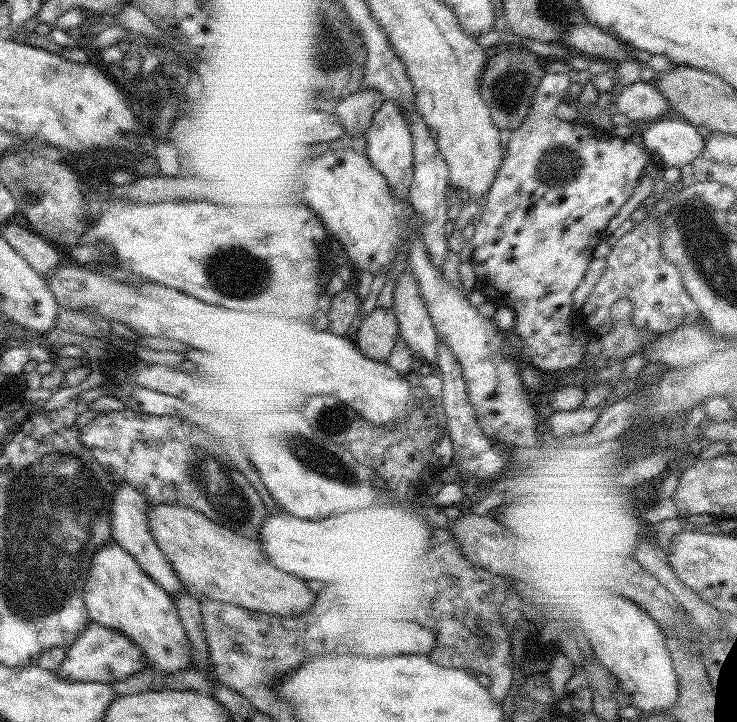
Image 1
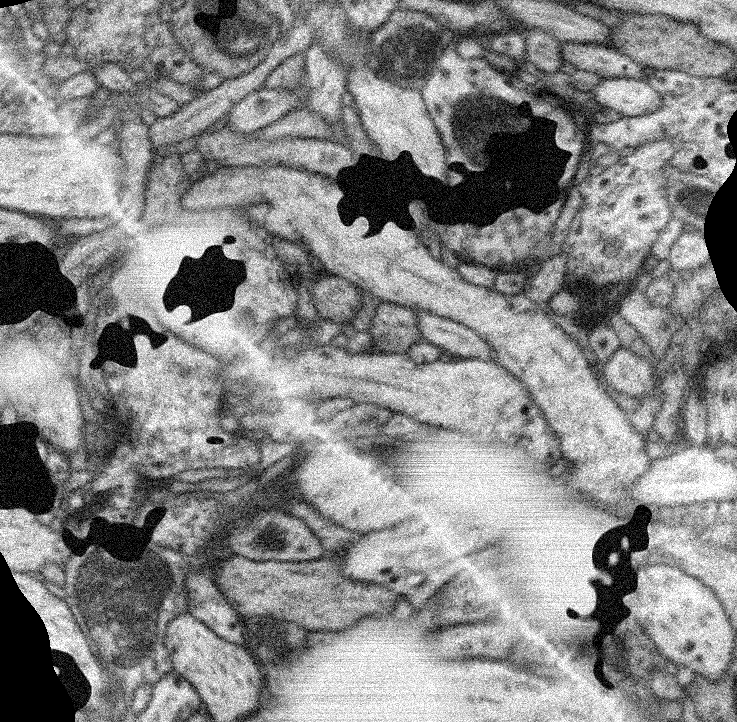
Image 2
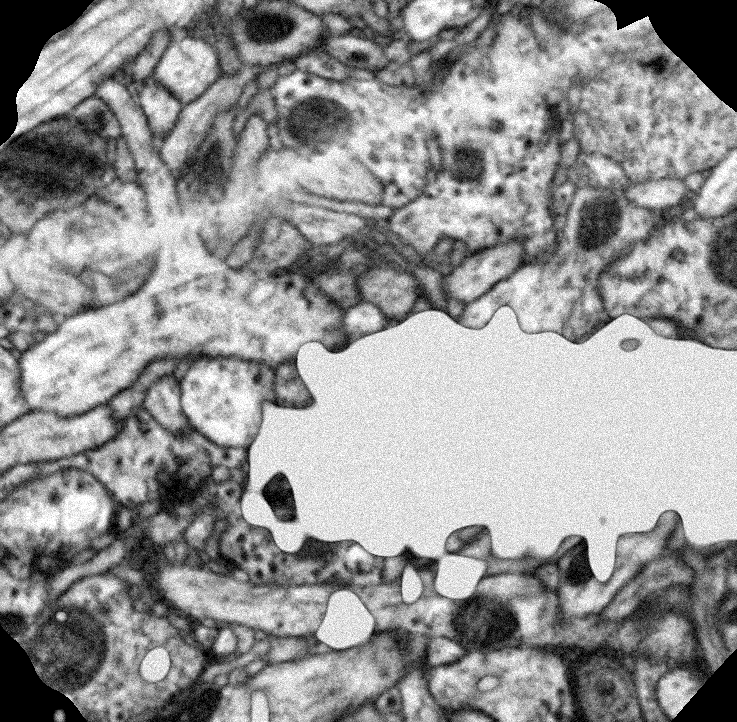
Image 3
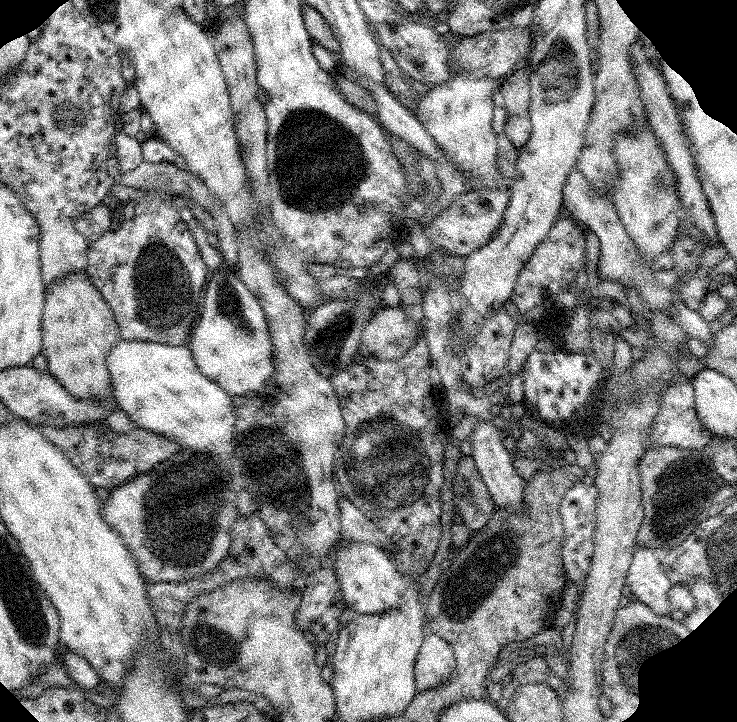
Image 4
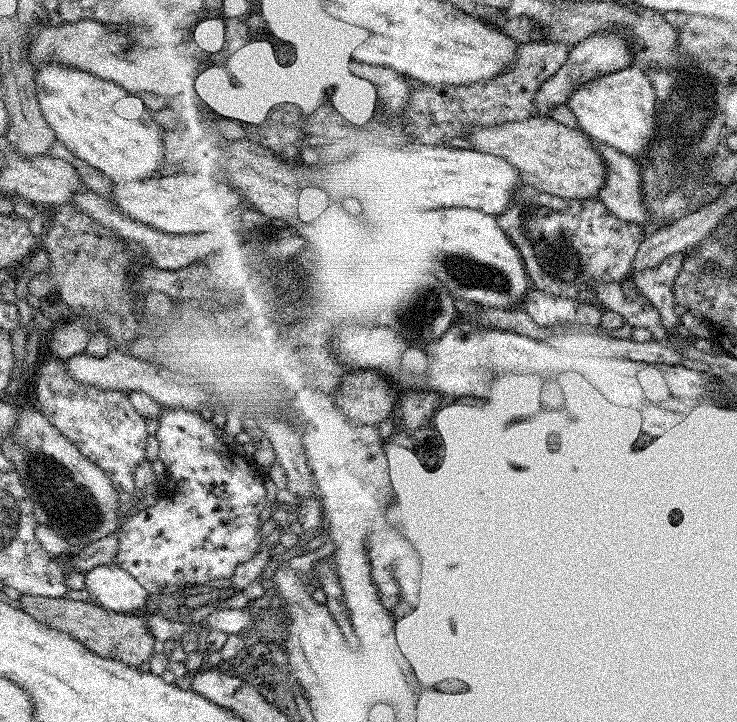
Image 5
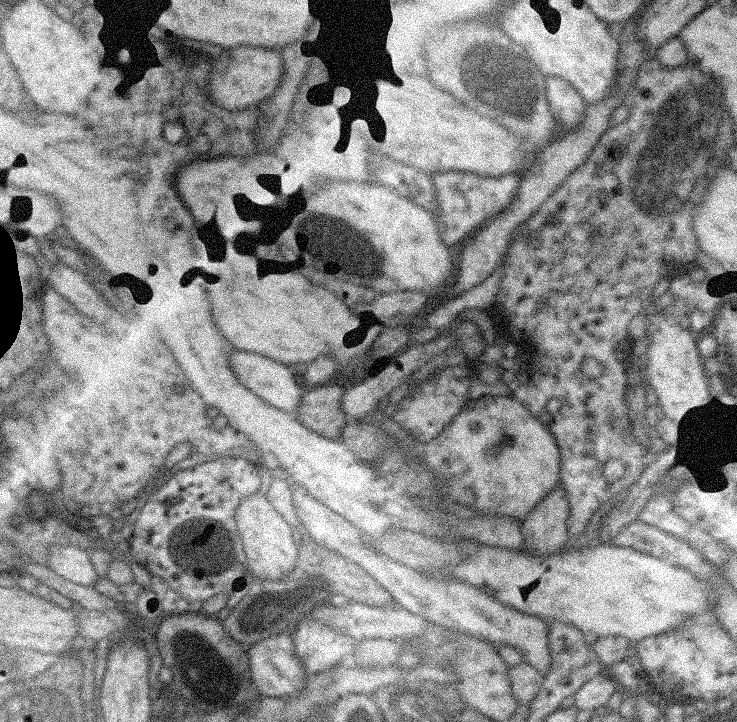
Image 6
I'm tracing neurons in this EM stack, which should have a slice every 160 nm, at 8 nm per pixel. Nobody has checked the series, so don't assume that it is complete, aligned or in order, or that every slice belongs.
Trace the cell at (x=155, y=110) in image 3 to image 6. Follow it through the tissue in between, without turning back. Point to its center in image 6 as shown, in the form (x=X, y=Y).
(x=318, y=645)

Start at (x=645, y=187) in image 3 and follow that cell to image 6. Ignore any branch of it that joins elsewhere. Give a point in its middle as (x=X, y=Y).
(x=75, y=287)

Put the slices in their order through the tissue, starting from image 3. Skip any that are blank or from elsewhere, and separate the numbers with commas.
3, 6, 2, 1, 5, 4

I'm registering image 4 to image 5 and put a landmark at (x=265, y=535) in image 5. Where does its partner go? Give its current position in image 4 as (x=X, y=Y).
(x=565, y=326)

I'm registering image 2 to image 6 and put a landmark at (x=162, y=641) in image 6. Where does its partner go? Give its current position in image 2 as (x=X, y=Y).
(x=529, y=17)

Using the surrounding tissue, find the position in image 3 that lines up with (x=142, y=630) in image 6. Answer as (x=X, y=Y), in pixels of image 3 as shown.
(x=304, y=13)

